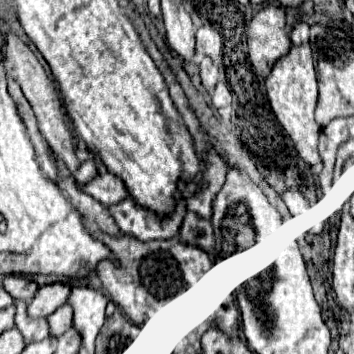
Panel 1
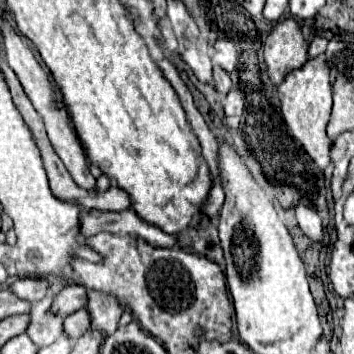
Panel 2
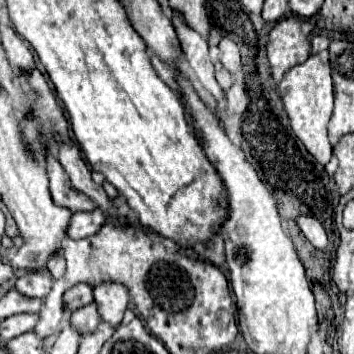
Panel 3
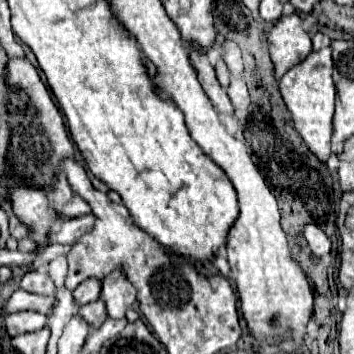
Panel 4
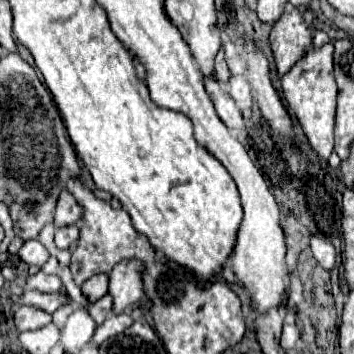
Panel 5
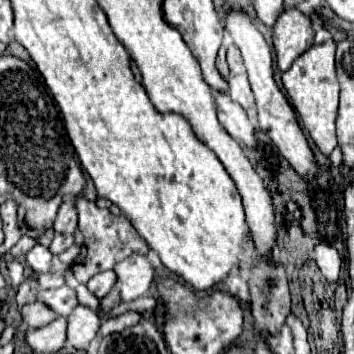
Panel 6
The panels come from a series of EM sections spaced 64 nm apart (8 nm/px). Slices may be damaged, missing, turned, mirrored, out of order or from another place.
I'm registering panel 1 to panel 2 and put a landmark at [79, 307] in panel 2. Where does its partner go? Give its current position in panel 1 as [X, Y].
[71, 299]

